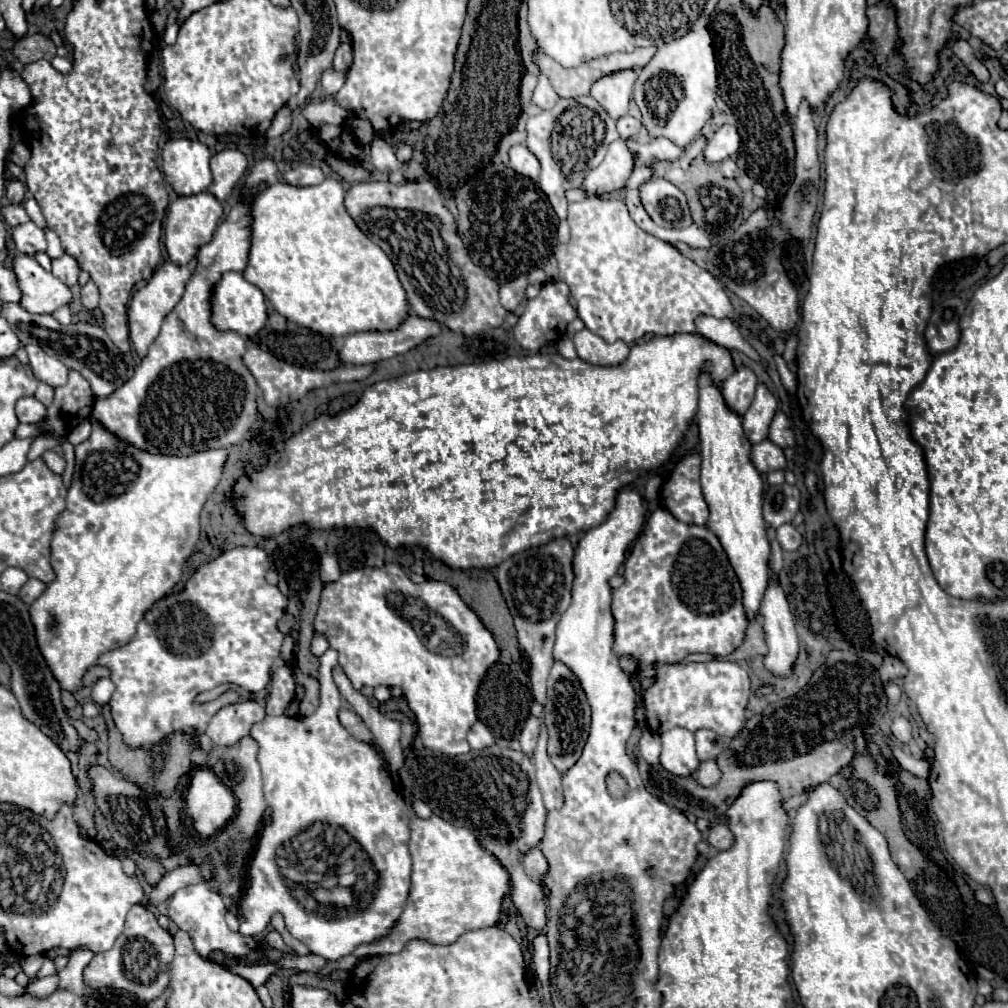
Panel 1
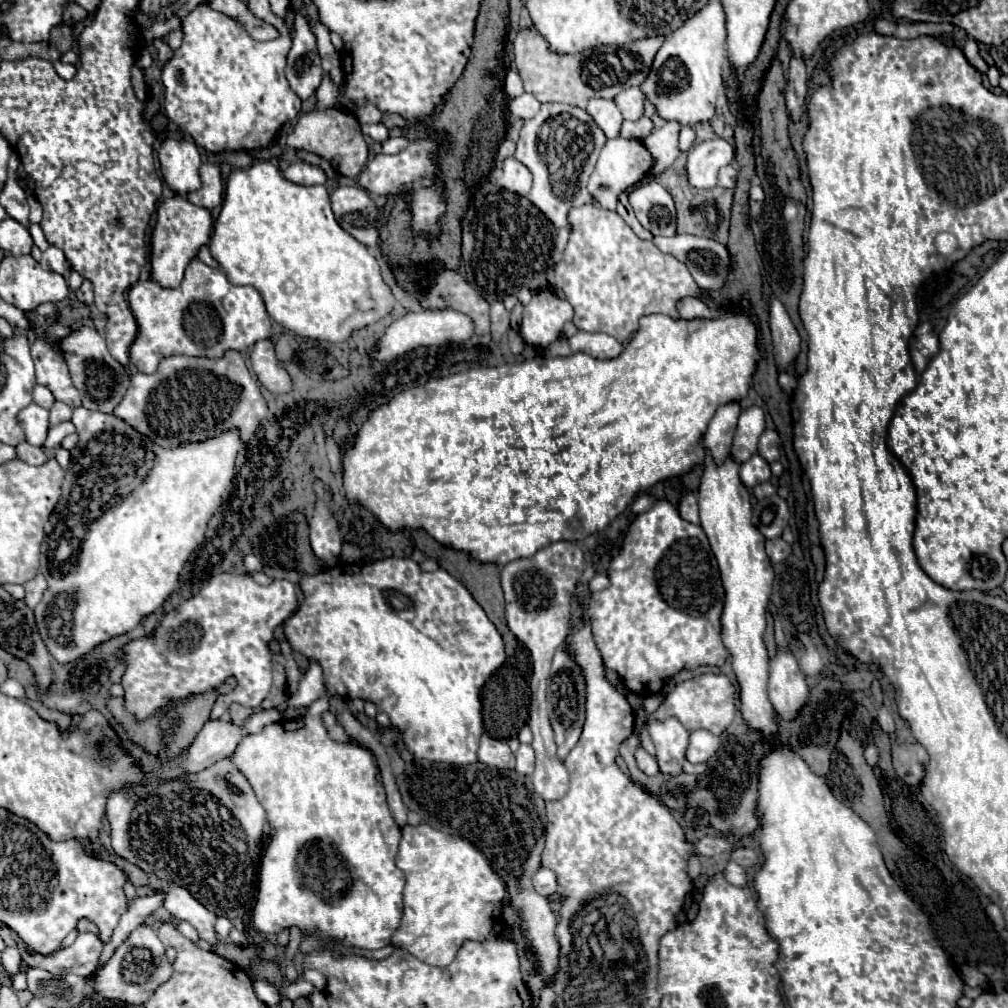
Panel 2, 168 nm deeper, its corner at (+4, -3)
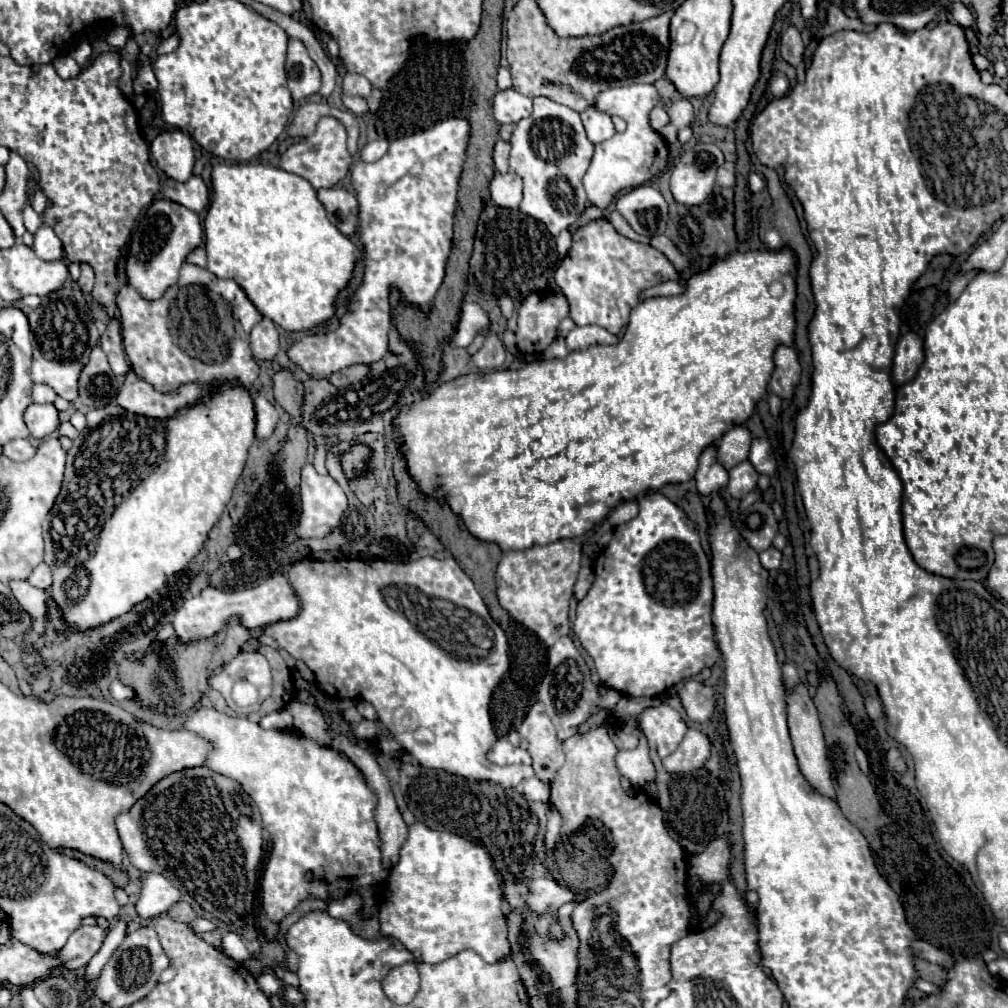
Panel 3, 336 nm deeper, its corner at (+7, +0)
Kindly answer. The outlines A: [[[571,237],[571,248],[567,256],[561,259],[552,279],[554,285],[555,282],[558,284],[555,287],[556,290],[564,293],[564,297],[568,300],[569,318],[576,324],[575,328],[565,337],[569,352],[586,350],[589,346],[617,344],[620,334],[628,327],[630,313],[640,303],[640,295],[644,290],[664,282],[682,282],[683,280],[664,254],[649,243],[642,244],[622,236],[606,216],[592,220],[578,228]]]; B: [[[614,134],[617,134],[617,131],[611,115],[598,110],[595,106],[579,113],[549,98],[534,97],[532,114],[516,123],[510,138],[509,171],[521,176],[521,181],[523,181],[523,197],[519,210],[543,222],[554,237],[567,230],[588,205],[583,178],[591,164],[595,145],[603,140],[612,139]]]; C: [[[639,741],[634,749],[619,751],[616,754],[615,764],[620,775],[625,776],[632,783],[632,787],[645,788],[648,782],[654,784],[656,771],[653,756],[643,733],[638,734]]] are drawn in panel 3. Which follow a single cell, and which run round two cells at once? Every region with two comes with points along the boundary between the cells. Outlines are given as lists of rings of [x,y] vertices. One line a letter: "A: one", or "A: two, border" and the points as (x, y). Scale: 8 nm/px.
A: two, border (576, 325), (600, 325), (619, 336)
B: two, border (580, 113), (579, 118), (584, 132), (594, 145)
C: one

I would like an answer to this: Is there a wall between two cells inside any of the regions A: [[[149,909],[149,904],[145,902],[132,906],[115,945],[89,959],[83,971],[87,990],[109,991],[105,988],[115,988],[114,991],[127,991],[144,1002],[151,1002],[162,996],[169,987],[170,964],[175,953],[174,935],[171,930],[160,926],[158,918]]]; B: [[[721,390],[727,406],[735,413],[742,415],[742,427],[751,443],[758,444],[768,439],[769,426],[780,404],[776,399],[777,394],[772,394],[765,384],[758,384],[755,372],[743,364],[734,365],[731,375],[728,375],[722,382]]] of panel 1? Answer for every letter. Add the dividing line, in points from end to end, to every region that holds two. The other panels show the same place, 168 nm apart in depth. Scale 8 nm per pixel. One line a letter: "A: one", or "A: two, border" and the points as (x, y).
A: one
B: two, border (758, 384), (752, 400), (744, 415)

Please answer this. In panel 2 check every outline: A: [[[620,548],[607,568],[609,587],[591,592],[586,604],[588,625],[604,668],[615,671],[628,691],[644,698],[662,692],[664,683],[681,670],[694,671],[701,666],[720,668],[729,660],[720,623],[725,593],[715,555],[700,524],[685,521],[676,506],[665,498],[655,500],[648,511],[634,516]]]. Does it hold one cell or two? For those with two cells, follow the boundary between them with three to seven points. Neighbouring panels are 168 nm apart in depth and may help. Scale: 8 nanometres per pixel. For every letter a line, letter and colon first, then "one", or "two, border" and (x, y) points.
A: one

